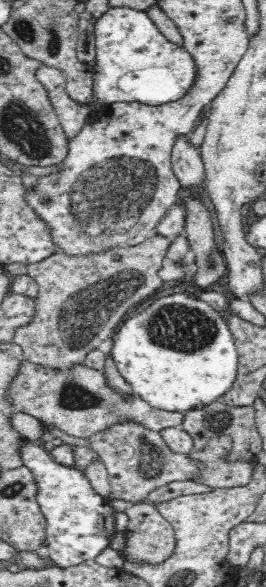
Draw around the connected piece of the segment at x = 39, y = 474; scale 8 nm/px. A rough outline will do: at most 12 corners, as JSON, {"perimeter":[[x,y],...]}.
{"perimeter":[[41,443],[17,448],[37,484],[52,567],[94,560],[110,500]]}

